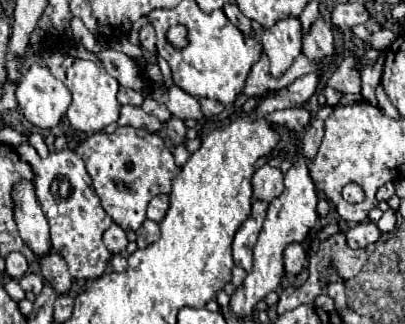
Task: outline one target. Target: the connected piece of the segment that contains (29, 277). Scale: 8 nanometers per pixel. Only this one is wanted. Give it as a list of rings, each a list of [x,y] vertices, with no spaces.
[[[25,273],[25,275],[19,279],[19,285],[23,287],[23,291],[33,291],[33,293],[37,295],[37,293],[41,293],[43,277],[41,277],[41,275],[35,275],[35,273]]]

